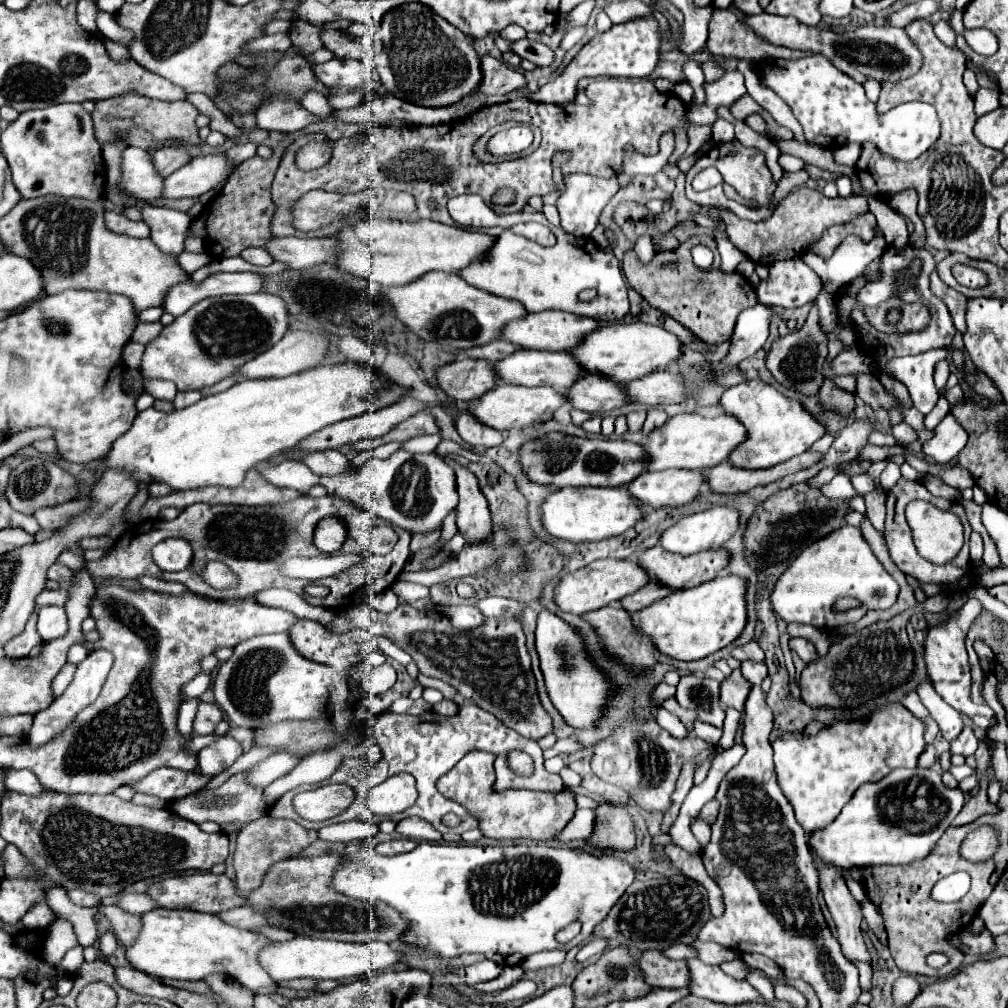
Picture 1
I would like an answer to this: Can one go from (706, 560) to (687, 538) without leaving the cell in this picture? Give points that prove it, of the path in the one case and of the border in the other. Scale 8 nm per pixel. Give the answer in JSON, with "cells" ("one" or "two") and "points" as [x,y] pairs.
{"cells":"two","points":[[659,545],[662,546],[664,550],[669,550],[670,552],[676,554],[683,554],[684,556],[697,554],[702,550],[721,548]]}

